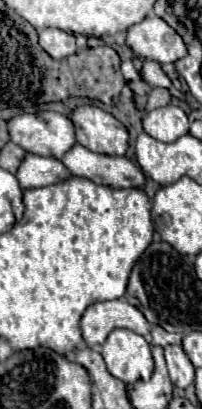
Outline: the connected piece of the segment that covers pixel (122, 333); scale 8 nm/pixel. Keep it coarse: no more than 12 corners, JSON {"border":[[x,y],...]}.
{"border":[[112,330],[102,346],[110,374],[126,384],[154,370],[150,344]]}

